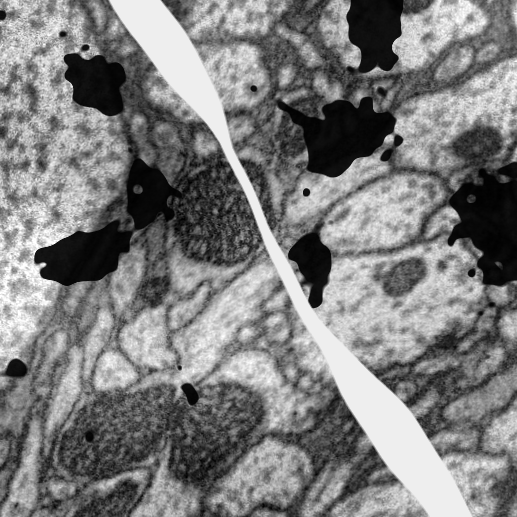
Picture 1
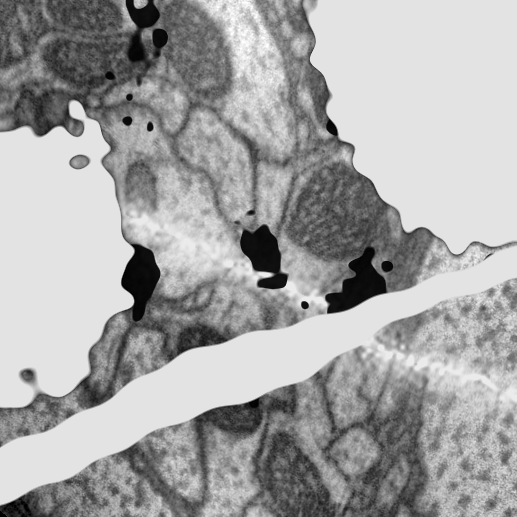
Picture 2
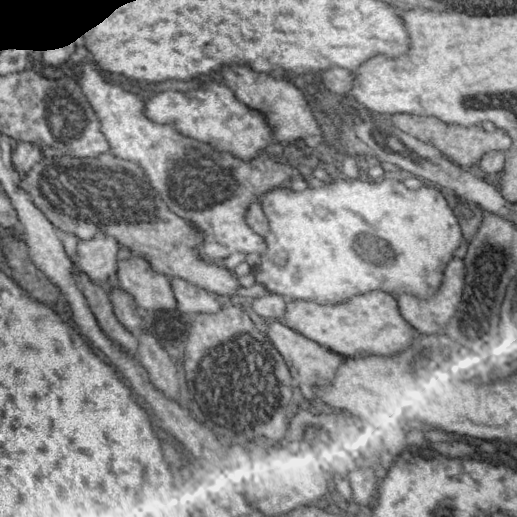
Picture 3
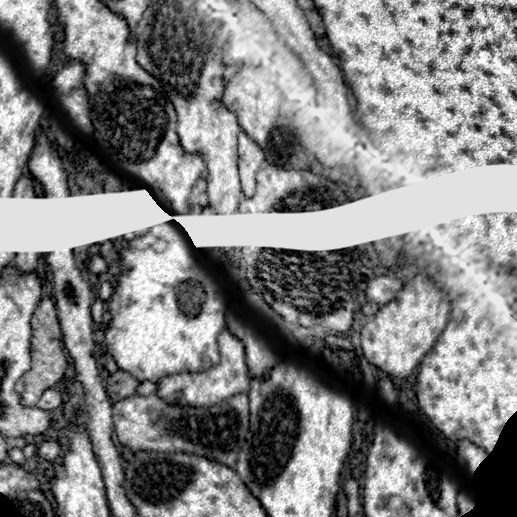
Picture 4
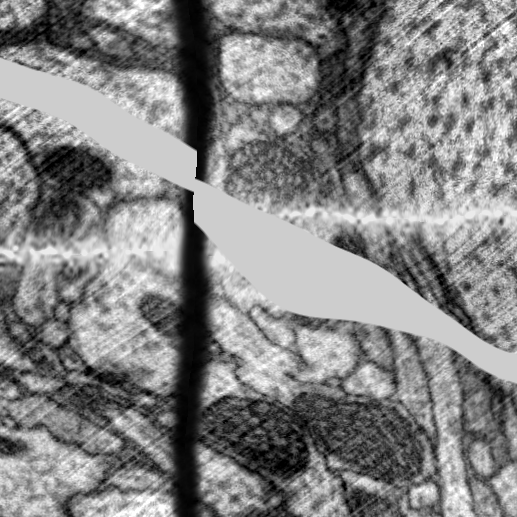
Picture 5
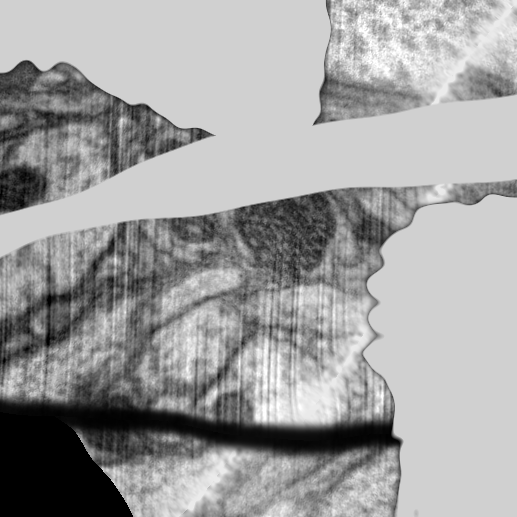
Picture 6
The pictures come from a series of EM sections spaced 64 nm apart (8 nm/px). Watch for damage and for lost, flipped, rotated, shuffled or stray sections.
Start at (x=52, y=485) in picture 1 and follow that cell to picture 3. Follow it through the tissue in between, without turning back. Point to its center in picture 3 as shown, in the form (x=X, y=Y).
(x=23, y=158)

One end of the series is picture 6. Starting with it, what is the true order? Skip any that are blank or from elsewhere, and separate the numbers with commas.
6, 1, 5, 4, 3, 2

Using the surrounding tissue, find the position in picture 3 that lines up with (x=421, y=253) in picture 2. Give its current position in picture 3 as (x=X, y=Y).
(x=155, y=437)

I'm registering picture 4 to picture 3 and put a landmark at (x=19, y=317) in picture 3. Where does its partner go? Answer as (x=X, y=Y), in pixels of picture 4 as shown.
(x=349, y=2)

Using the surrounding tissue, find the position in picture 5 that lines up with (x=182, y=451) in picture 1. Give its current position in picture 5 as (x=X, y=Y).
(x=294, y=454)

